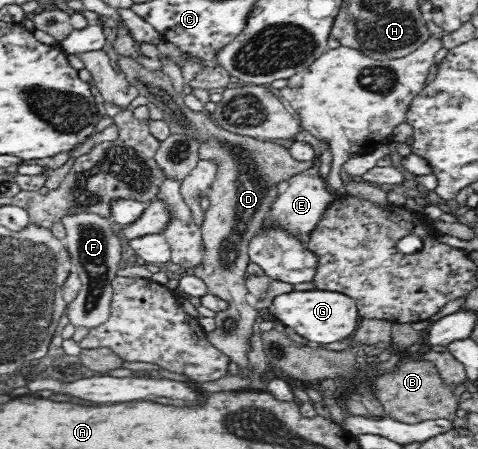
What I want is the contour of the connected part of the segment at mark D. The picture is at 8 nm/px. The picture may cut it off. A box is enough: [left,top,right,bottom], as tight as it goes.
[119,59,308,377]

